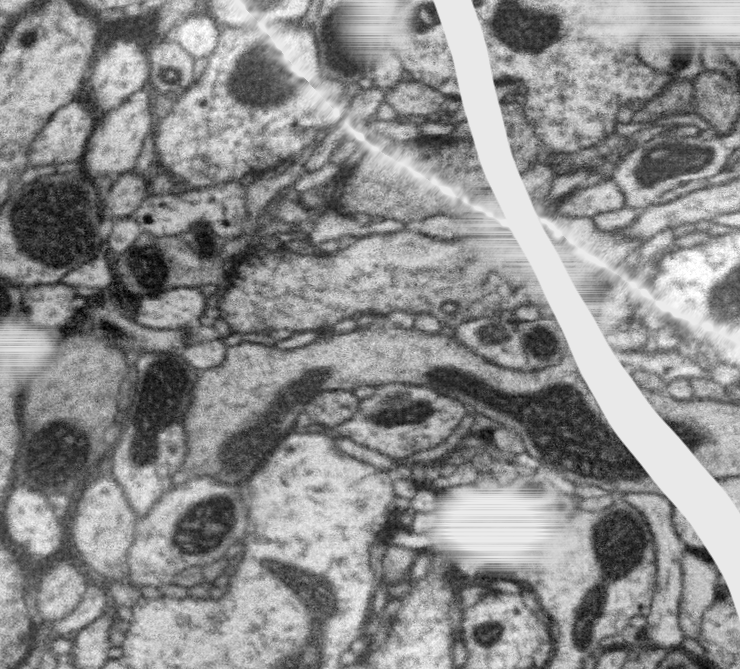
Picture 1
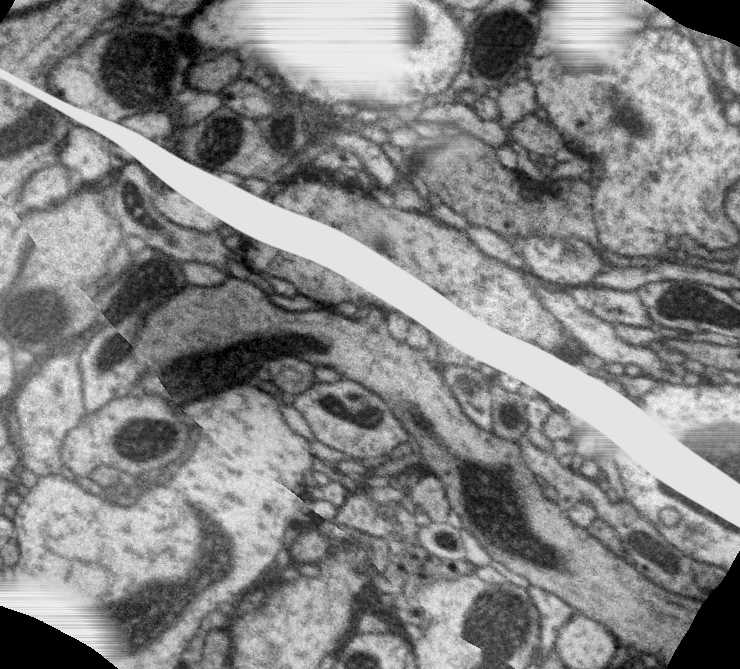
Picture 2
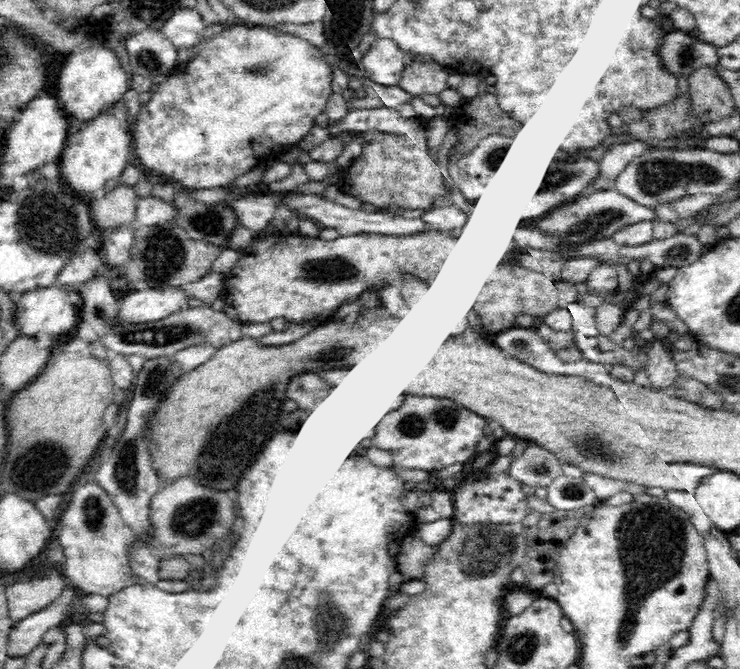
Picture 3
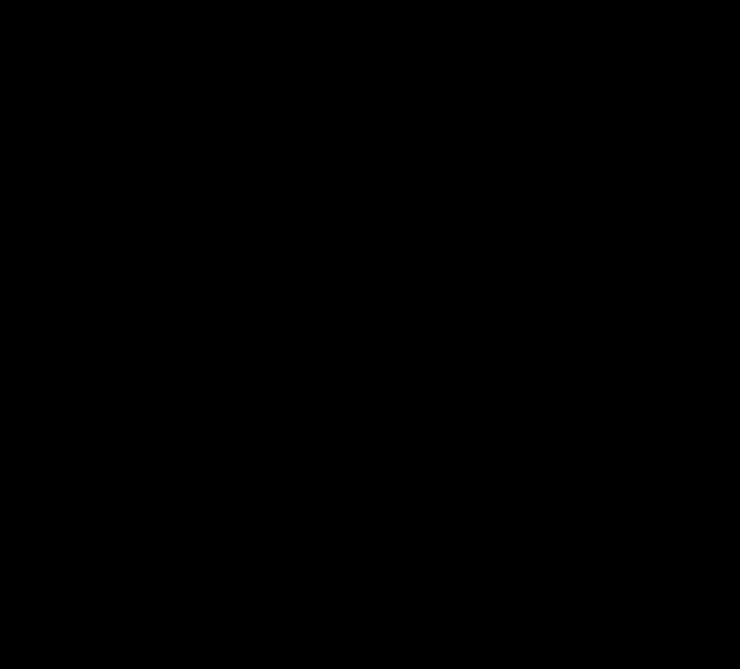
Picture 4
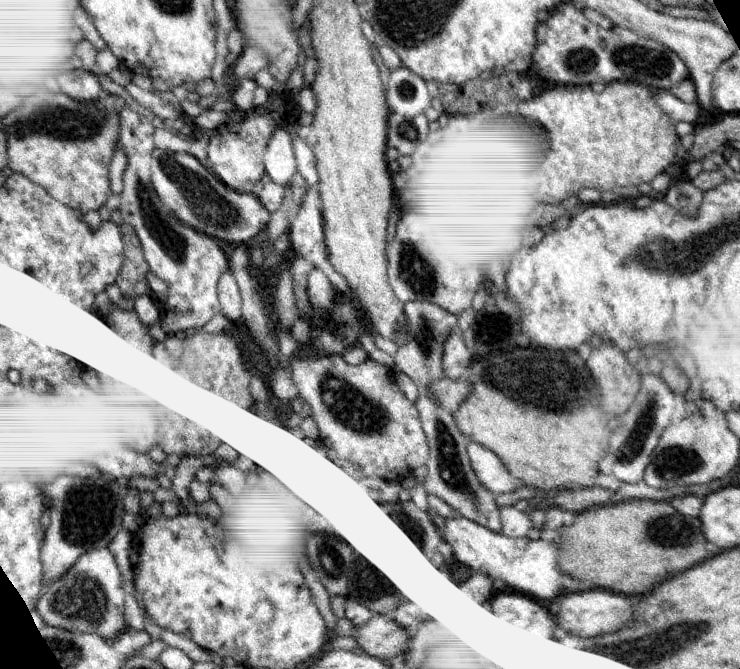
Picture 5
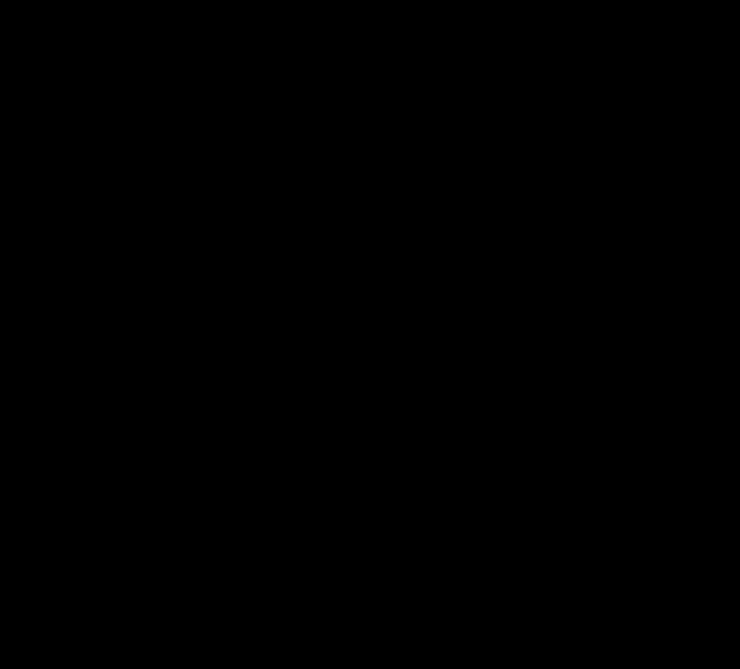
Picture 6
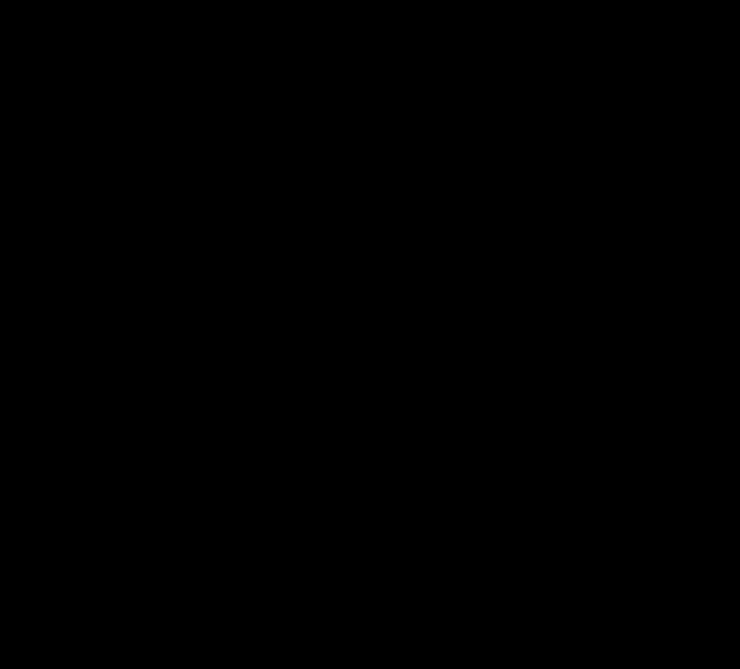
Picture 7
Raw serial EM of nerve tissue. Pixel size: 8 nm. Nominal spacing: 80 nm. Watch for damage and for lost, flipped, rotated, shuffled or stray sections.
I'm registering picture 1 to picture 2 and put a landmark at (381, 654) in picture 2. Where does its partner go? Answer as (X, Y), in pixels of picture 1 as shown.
(503, 617)

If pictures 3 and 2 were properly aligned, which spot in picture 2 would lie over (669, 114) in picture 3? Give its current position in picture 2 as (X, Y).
(720, 257)

